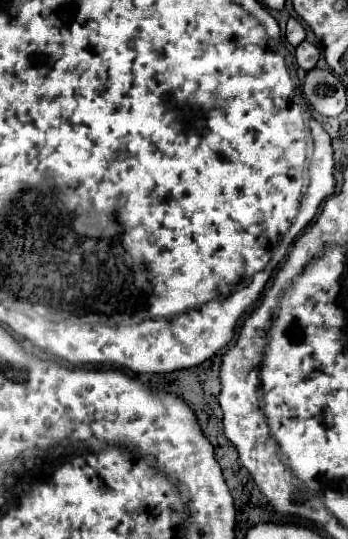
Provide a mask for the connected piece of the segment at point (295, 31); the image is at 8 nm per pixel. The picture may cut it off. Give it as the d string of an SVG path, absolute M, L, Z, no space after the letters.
M289 19L289 21L287 21L285 37L287 37L287 41L289 41L291 45L297 47L297 45L305 39L305 29L303 29L303 25L301 25L297 19Z

